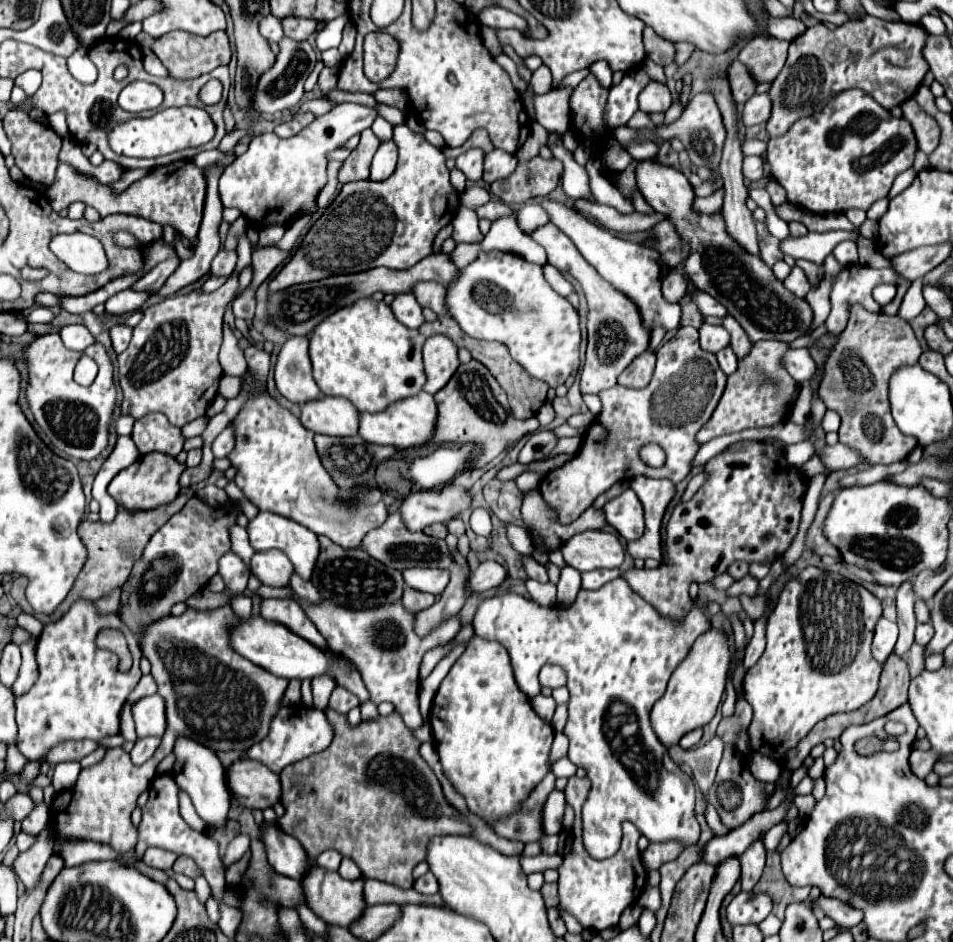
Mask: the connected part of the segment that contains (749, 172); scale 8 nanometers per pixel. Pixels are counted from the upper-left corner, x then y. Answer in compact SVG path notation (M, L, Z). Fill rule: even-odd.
M746 156L744 158L744 178L748 180L758 180L764 176L764 160L762 156Z

